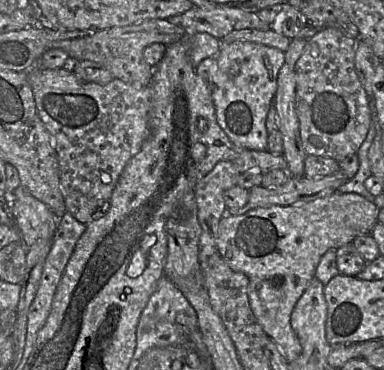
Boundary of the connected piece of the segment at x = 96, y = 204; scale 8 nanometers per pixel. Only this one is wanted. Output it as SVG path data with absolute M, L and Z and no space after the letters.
M34 66L25 73L33 91L38 115L54 141L66 211L81 223L87 224L100 216L124 167L140 151L149 134L150 85L135 88L116 78L106 85L85 82L68 66L58 69Z

